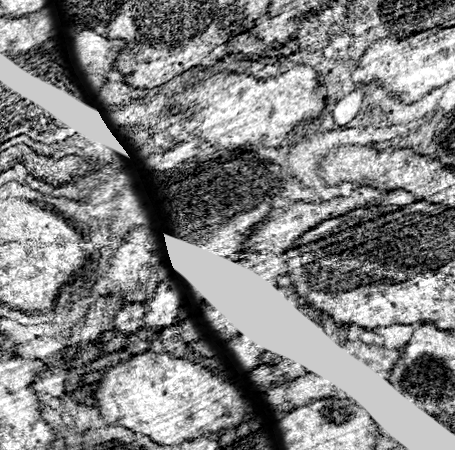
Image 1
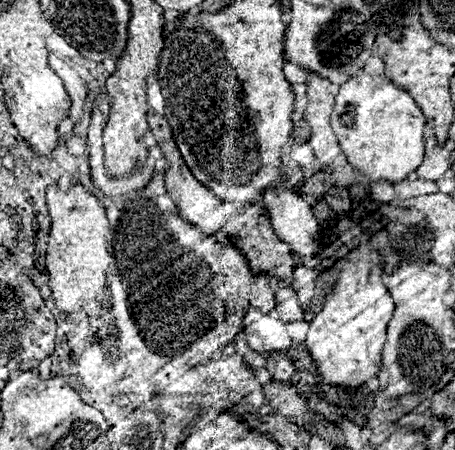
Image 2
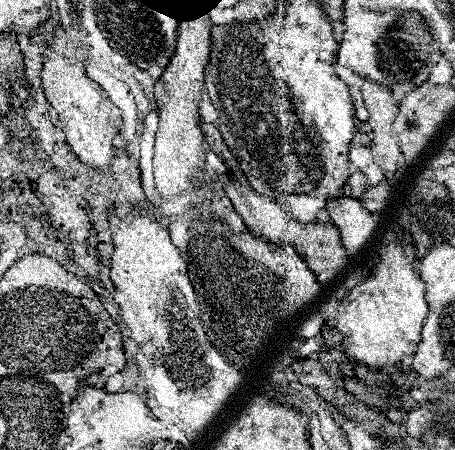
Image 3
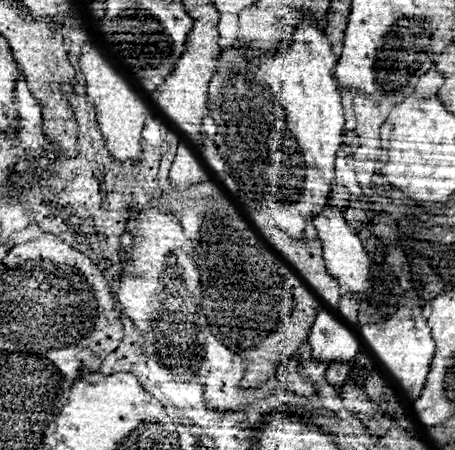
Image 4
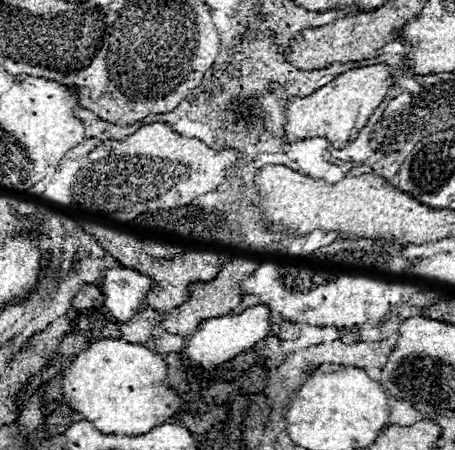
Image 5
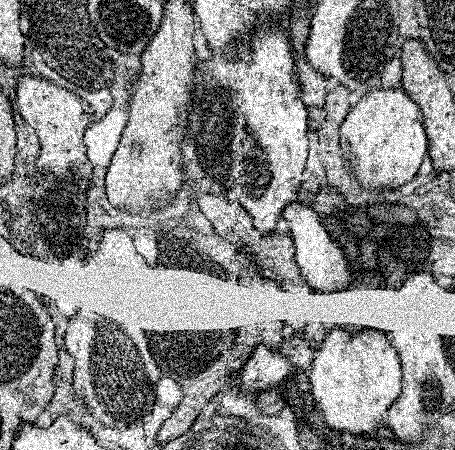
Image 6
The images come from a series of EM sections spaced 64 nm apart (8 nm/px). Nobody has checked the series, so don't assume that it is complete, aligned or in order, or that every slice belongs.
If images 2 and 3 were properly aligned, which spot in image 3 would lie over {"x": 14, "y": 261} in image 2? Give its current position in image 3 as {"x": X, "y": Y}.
{"x": 76, "y": 272}

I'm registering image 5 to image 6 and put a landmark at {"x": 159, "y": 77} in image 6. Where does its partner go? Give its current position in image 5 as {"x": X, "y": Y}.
{"x": 371, "y": 212}

